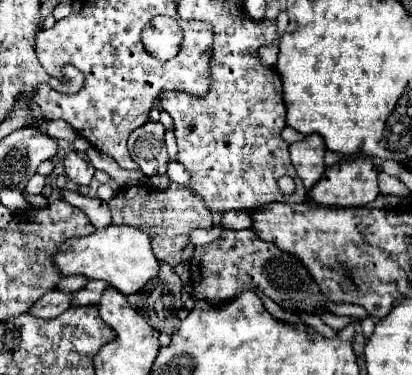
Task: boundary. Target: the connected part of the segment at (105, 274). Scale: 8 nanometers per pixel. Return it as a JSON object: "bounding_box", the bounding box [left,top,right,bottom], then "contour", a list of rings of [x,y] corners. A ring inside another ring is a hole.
{"bounding_box":[52,226,160,296],"contour":[[[106,226],[84,238],[70,238],[52,258],[62,276],[82,274],[88,280],[104,280],[124,296],[136,294],[148,280],[158,274],[160,262],[152,254],[148,236],[134,226]]]}

